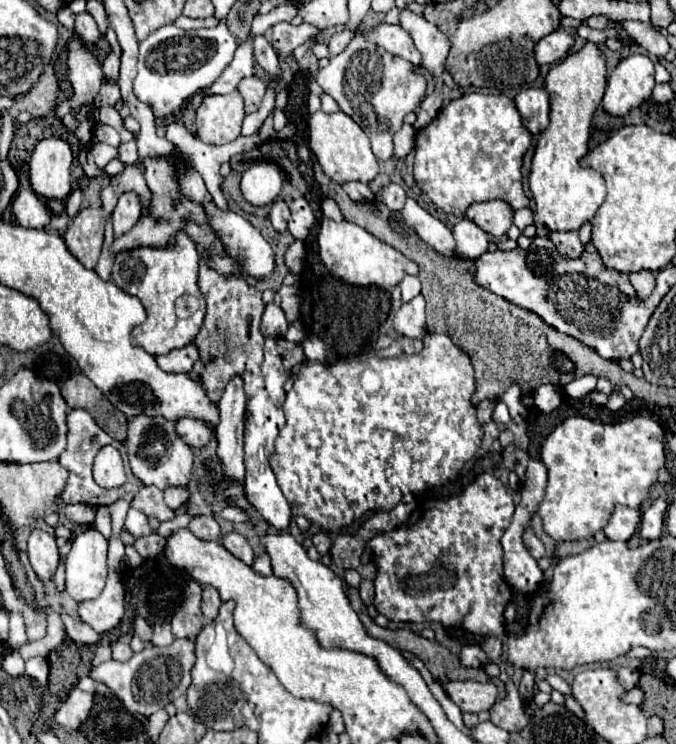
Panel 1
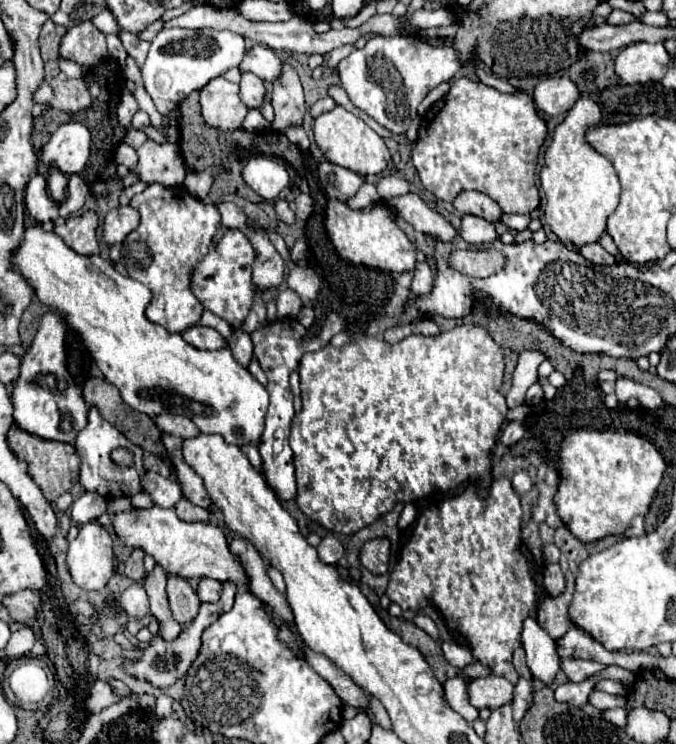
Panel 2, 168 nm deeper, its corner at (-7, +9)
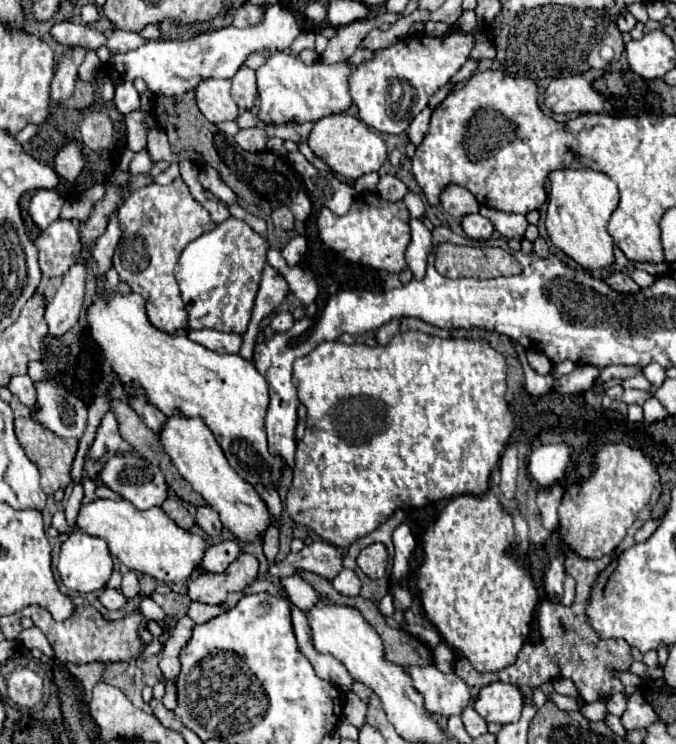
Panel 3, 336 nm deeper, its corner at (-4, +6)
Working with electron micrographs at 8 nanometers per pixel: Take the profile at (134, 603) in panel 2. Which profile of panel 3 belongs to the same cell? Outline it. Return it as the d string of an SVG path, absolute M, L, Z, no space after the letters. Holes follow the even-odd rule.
M105 589L99 601L109 611L117 611L117 609L123 609L127 605L127 597L119 589Z

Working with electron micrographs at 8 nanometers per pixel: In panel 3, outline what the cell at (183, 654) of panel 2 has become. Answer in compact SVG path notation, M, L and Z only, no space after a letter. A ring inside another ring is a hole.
M223 541L219 545L211 545L203 557L203 571L209 571L209 573L217 573L221 575L229 563L235 561L235 557L241 553L237 541Z

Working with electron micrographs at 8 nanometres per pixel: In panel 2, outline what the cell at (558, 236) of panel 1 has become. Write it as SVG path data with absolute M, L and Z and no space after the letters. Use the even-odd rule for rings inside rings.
M586 244L580 248L580 254L598 266L614 266L616 264L616 258L612 254L608 254L600 244Z

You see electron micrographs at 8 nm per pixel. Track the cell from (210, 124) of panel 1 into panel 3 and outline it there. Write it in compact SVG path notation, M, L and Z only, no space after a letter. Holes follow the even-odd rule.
M205 79L197 85L197 107L211 123L237 119L239 109L231 99L229 79Z

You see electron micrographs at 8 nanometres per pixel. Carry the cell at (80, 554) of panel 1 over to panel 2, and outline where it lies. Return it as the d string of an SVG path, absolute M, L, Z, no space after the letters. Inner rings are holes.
M88 522L80 528L74 542L70 542L66 552L66 564L72 580L82 590L102 590L114 576L114 556L112 556L112 536L98 522Z

